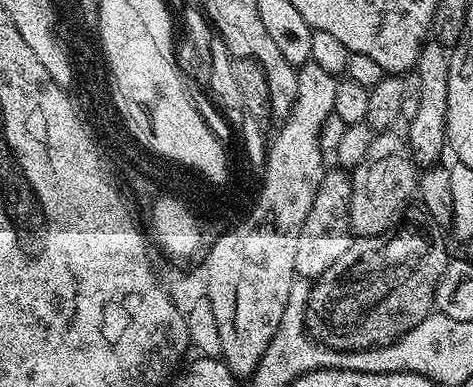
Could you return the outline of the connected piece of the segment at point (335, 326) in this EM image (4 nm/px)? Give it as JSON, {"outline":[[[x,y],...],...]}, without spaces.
{"outline":[[[409,206],[383,234],[354,239],[353,245],[312,281],[305,307],[305,331],[328,348],[367,350],[395,342],[411,326],[419,326],[434,311],[436,286],[451,259],[441,232],[442,225],[433,221],[427,209]]]}

